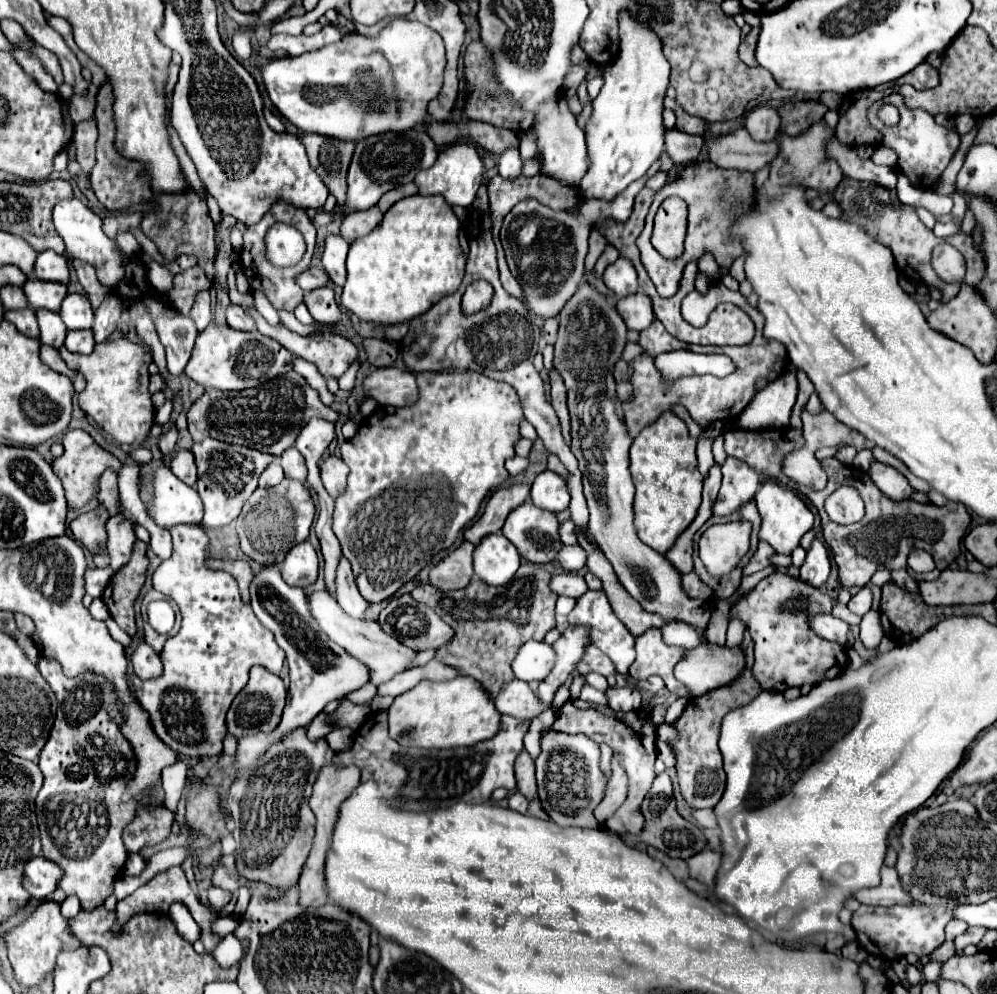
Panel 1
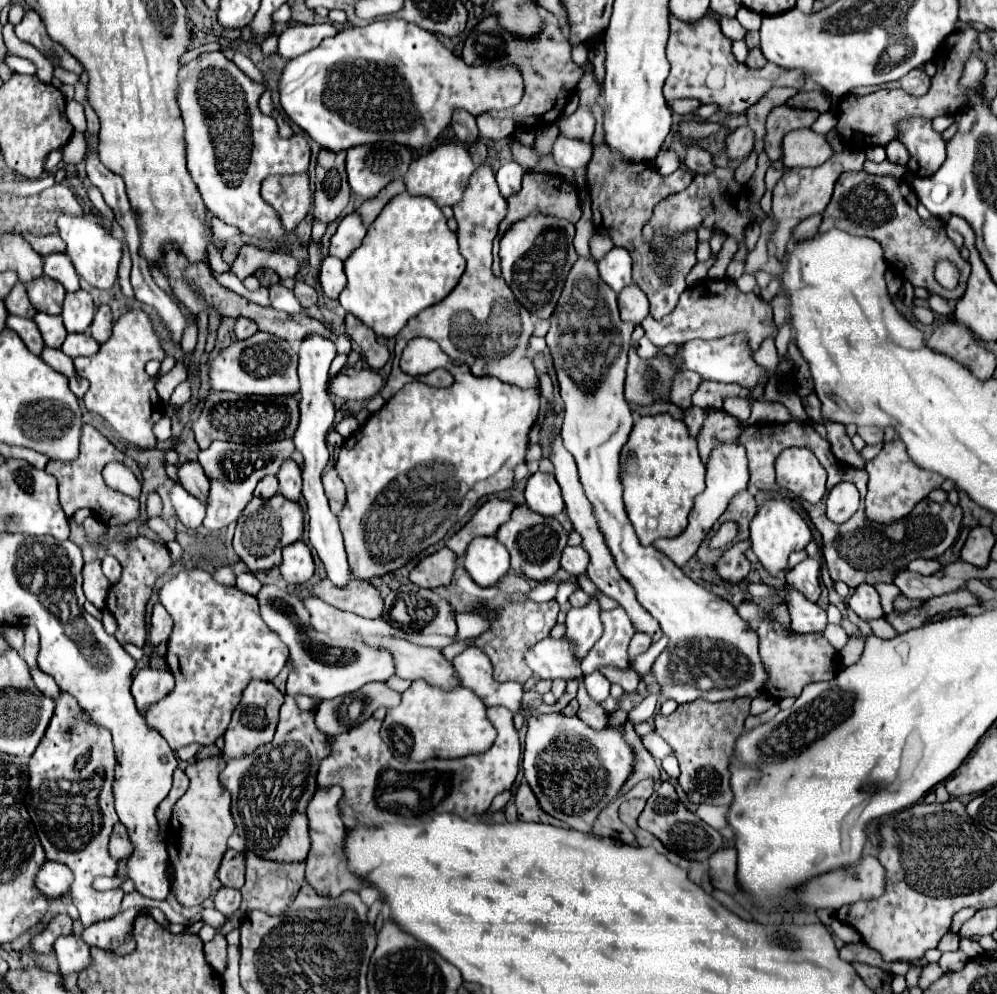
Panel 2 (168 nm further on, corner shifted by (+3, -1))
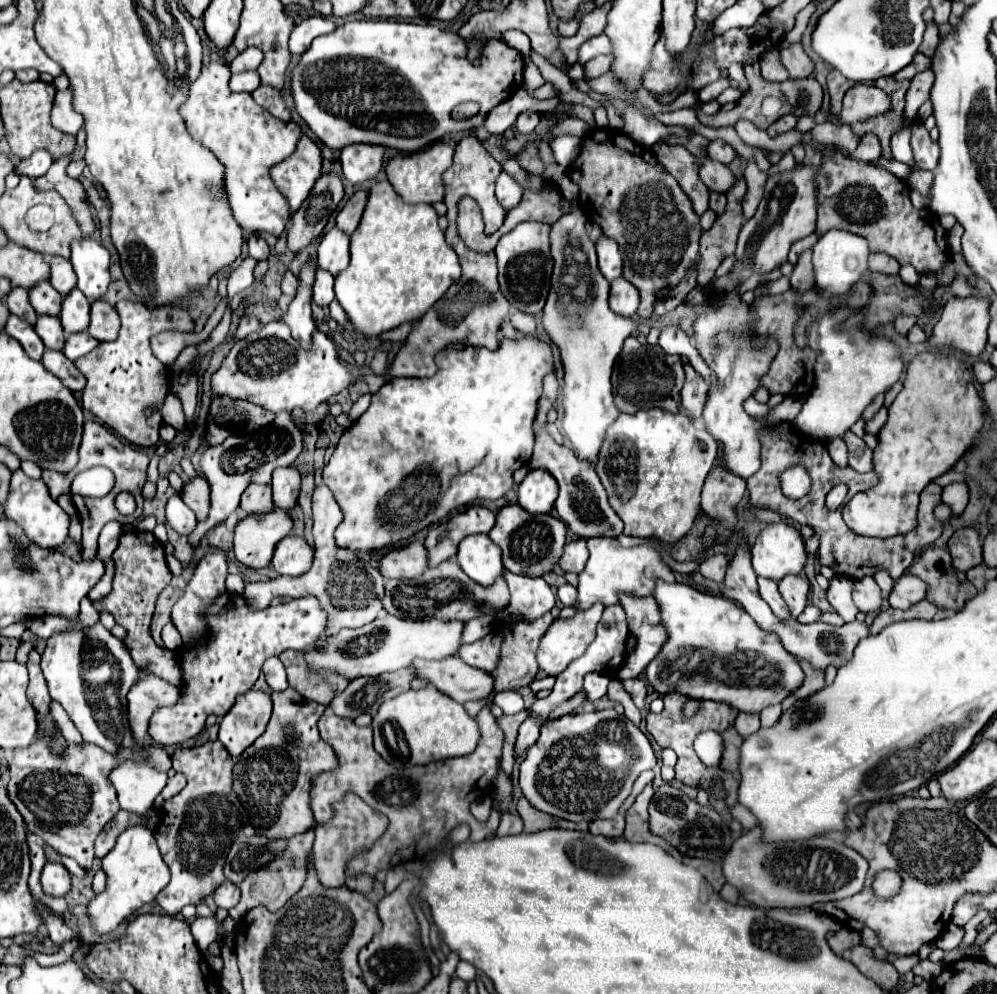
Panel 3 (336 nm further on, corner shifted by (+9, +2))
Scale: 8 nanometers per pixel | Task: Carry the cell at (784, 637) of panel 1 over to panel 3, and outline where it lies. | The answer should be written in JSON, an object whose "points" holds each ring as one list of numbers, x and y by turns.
{"points":[[796,658,796,660,802,666,806,678,804,678,802,686,798,690,794,690,794,696,796,698,806,698,806,696,818,692,820,688,824,688,824,672,818,670,818,668,814,668,808,660,802,660,802,658]]}

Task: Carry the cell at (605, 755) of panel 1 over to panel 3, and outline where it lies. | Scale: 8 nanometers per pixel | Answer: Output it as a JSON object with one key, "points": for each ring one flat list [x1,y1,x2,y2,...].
{"points":[[594,604,582,614,582,618,554,620,548,632,542,636,536,652,540,670,544,670,546,674,558,674,566,670,572,660,582,656,582,652,594,640,596,624,600,622,602,612,604,606]]}

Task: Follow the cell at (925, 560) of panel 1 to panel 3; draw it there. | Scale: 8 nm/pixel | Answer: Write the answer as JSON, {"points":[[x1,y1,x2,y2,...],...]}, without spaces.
{"points":[[926,548,910,566,910,574,926,580,930,584,926,596,946,610,964,608,978,594,966,574,952,566,948,550,942,548]]}

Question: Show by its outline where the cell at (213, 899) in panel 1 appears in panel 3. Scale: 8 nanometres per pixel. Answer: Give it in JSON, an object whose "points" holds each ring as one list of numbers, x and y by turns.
{"points":[[224,880,222,886,216,888,214,892,214,902,218,908,224,908,224,910,230,910,238,904,240,900,240,892,238,892,238,886,232,884,230,880]]}

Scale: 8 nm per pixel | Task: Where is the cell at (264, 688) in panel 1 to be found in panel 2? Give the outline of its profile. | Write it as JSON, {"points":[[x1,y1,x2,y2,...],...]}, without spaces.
{"points":[[250,681,244,689,242,701,234,709,230,727,224,733,224,749,222,755,228,759,236,759,240,755,250,755,252,749,266,745,276,731,278,725,278,709,284,703,284,695,270,681]]}

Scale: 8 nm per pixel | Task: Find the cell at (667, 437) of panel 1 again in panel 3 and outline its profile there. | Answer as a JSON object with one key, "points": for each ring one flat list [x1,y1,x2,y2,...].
{"points":[[650,408,636,414,620,414,606,434,596,474,608,492,610,506,624,522,624,534,654,536,662,542,678,542,686,536,696,520,700,490,716,454,714,438,696,428,682,412,672,414]]}

